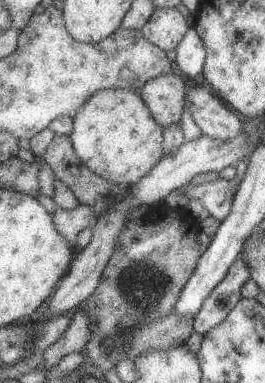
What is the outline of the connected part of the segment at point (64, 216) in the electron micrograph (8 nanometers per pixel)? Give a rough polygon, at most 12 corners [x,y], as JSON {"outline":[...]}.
{"outline":[[87,204],[53,214],[58,232],[71,245],[78,233],[92,228],[98,216]]}

